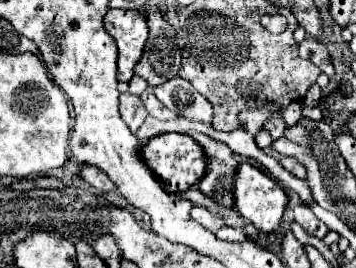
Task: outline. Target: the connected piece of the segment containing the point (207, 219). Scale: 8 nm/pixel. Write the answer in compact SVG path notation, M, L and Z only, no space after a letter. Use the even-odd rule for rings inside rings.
M194 207L192 209L192 215L194 215L194 219L198 221L198 223L202 223L206 229L210 229L210 231L218 231L220 227L224 227L224 223L214 215L214 213L210 213L210 211L206 211L206 209L202 209L202 207Z

